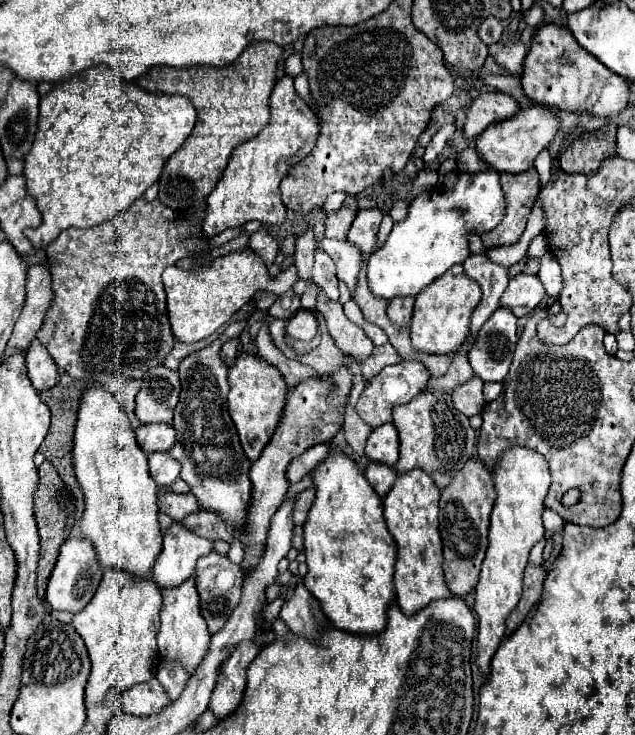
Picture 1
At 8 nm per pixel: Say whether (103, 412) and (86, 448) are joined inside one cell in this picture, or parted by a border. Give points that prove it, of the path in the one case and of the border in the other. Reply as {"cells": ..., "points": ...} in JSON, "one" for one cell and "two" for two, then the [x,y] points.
{"cells":"one","points":[[102,430]]}

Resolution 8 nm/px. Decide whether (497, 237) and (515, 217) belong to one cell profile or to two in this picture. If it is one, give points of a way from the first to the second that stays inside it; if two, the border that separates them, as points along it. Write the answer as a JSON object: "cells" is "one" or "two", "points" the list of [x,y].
{"cells":"one","points":[[495,236]]}

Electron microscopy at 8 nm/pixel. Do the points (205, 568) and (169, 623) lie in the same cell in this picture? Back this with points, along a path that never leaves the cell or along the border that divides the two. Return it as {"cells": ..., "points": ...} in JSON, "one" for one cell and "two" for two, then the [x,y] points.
{"cells":"two","points":[[194,575],[195,589],[199,594],[200,614],[206,621],[211,635]]}

